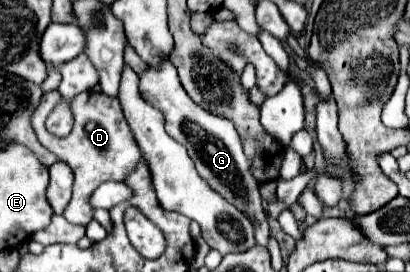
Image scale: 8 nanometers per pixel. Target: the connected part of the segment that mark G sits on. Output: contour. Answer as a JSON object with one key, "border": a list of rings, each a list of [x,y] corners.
{"border":[[[162,58],[158,66],[148,66],[144,72],[138,74],[140,78],[140,94],[142,98],[158,108],[166,118],[166,132],[178,140],[190,154],[190,158],[196,164],[196,170],[200,176],[218,192],[222,194],[230,204],[234,204],[240,212],[246,216],[256,218],[256,242],[260,246],[268,246],[268,222],[266,212],[262,208],[262,198],[258,192],[258,182],[250,174],[250,160],[242,152],[242,144],[238,138],[238,132],[234,130],[234,124],[226,118],[218,118],[206,110],[202,110],[198,104],[190,100],[186,90],[182,88],[176,68],[168,58]]]}

